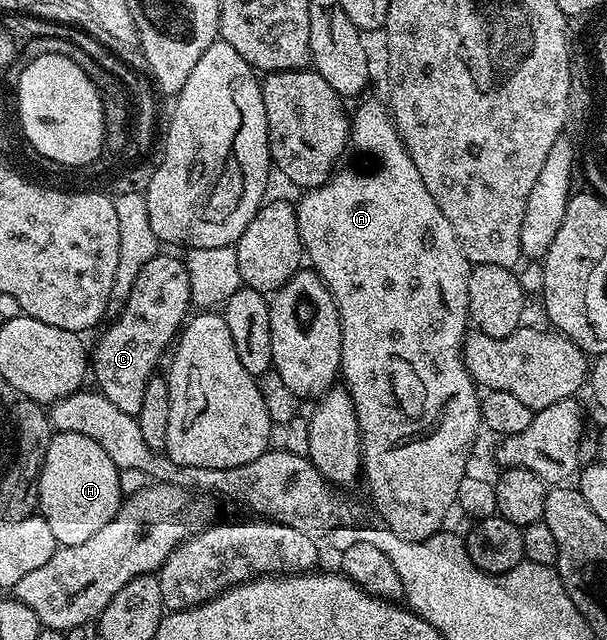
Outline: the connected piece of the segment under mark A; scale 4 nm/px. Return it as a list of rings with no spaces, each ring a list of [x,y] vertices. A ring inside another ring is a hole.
[[[365,98],[357,111],[350,115],[350,143],[353,148],[360,147],[364,155],[373,155],[376,158],[376,172],[367,175],[364,171],[337,170],[327,183],[320,187],[305,190],[295,204],[296,220],[300,230],[300,241],[304,244],[307,262],[311,270],[320,276],[322,282],[330,289],[336,298],[336,307],[340,311],[340,332],[342,333],[342,349],[340,350],[340,375],[343,386],[347,387],[360,426],[360,450],[362,452],[362,471],[368,475],[368,491],[380,510],[383,526],[391,529],[398,537],[406,541],[422,541],[445,526],[444,514],[456,507],[458,485],[462,485],[462,477],[469,470],[468,454],[472,451],[472,442],[476,434],[482,431],[480,421],[481,396],[476,395],[478,385],[470,377],[464,364],[464,336],[470,330],[468,317],[468,278],[472,272],[468,259],[460,248],[458,237],[438,209],[438,201],[430,197],[430,189],[422,181],[422,173],[418,173],[418,165],[410,157],[404,147],[400,135],[396,132],[396,124],[392,122],[389,108],[376,99]]]

